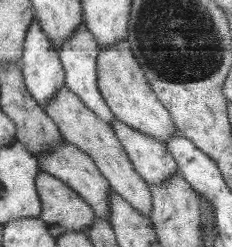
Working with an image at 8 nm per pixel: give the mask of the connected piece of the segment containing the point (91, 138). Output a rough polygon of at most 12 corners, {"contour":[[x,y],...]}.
{"contour":[[61,86],[43,108],[137,212],[153,208],[149,183],[117,139]]}

